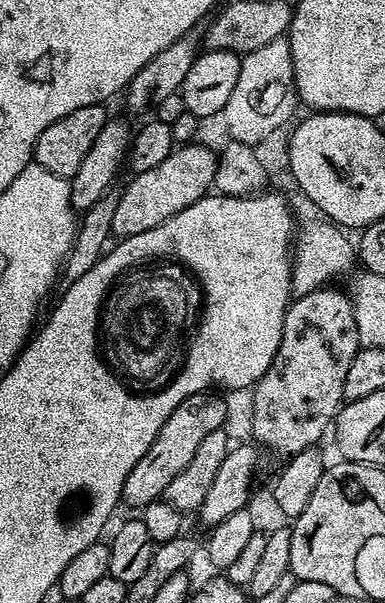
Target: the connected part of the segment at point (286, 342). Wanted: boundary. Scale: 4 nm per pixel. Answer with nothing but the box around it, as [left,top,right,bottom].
[252,285,361,456]

